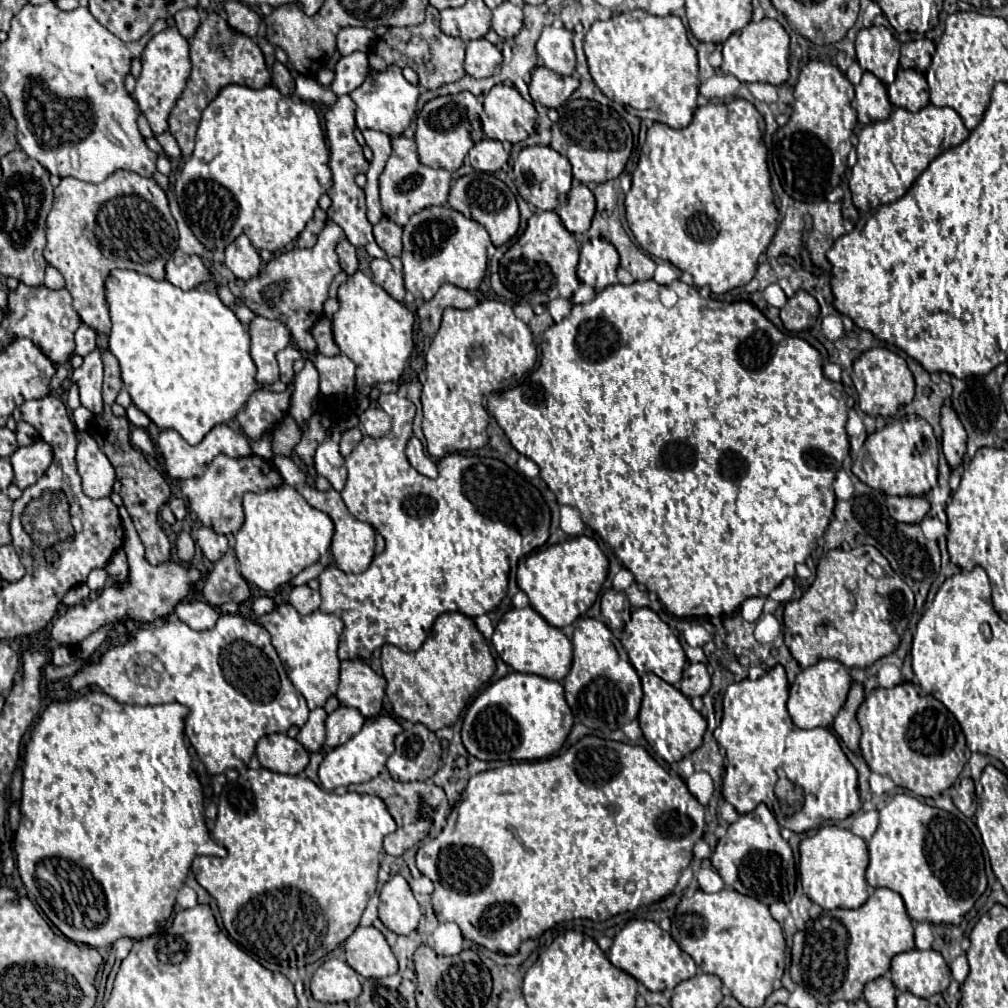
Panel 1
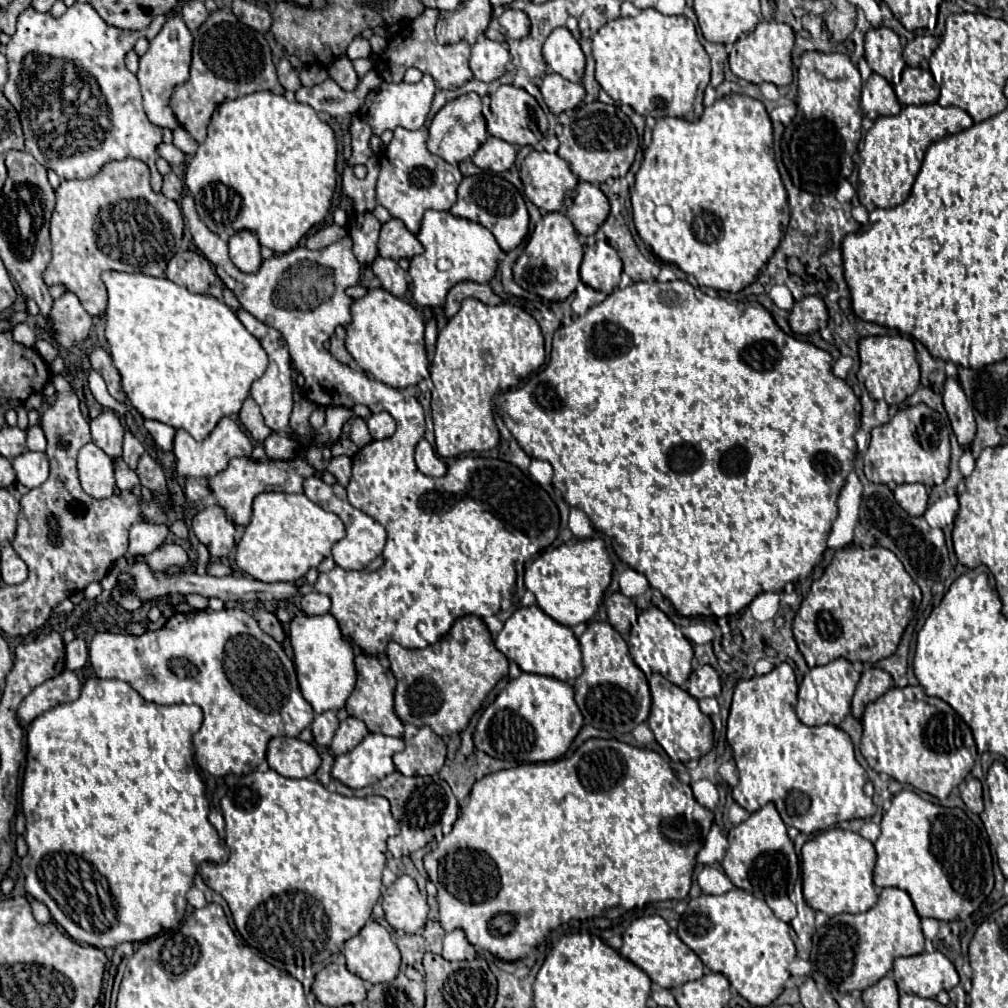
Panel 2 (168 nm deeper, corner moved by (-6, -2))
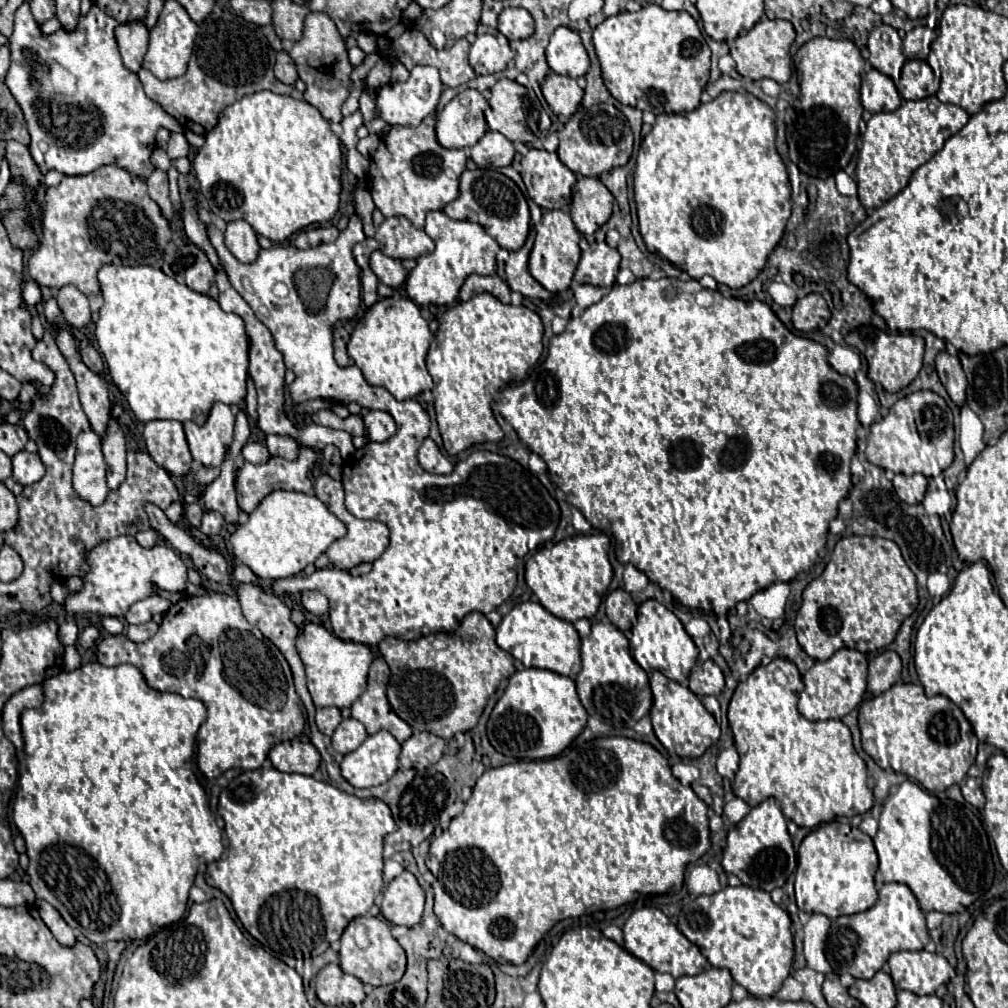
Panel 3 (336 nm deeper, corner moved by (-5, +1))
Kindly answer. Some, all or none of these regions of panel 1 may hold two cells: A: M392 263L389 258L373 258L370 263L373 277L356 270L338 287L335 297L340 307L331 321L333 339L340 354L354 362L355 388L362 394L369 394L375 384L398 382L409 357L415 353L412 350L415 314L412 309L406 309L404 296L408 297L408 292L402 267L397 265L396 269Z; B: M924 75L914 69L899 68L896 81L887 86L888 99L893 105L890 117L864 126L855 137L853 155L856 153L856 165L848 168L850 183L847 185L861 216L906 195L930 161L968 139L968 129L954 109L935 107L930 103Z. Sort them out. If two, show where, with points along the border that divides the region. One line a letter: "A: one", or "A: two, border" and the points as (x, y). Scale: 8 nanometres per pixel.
A: two, border (373, 277), (373, 280), (392, 297), (405, 304)
B: two, border (930, 103), (915, 112), (900, 107), (893, 108)

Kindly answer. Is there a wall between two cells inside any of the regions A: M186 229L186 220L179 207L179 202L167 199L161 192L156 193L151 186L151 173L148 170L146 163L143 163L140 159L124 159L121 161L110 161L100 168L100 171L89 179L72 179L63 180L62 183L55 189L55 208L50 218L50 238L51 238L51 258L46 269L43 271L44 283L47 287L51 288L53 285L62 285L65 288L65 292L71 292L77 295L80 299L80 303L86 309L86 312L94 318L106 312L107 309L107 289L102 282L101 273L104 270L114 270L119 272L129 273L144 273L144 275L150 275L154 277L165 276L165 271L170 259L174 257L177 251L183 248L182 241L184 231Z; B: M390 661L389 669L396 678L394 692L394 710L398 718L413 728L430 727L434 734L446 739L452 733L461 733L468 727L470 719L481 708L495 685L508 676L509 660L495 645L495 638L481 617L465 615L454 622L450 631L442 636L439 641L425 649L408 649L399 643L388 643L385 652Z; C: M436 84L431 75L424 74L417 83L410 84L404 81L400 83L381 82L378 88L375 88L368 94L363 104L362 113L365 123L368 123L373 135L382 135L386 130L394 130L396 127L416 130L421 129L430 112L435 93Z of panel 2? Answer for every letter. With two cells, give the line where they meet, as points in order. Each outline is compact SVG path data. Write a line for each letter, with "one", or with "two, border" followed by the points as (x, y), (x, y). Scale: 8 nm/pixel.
A: one
B: one
C: one

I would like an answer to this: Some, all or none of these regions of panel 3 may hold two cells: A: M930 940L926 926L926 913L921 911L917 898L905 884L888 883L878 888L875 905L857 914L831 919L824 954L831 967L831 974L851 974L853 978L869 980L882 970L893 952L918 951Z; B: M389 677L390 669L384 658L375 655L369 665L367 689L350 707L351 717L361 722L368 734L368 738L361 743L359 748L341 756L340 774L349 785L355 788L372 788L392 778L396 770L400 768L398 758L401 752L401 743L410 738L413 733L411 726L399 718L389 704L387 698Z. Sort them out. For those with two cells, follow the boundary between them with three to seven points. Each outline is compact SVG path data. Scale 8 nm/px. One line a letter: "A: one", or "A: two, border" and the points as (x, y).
A: one
B: two, border (368, 735), (384, 729), (400, 743)

